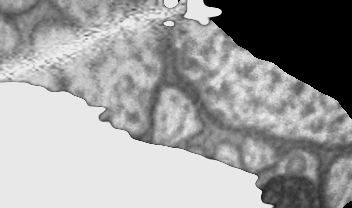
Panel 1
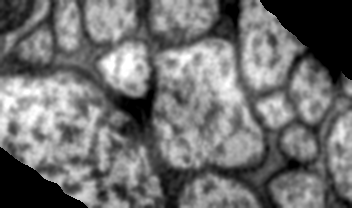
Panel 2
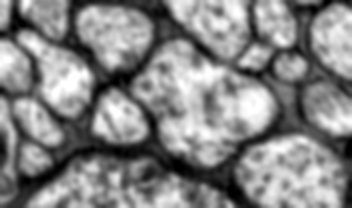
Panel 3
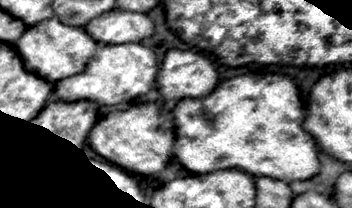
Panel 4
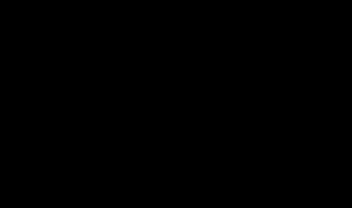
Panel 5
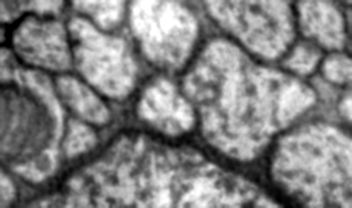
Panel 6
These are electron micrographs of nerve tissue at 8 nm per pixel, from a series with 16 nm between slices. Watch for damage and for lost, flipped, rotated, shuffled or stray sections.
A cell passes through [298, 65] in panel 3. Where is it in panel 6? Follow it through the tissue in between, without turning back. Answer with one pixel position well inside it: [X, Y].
[340, 68]

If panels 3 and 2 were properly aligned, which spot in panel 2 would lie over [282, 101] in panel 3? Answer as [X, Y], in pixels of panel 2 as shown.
[266, 163]

